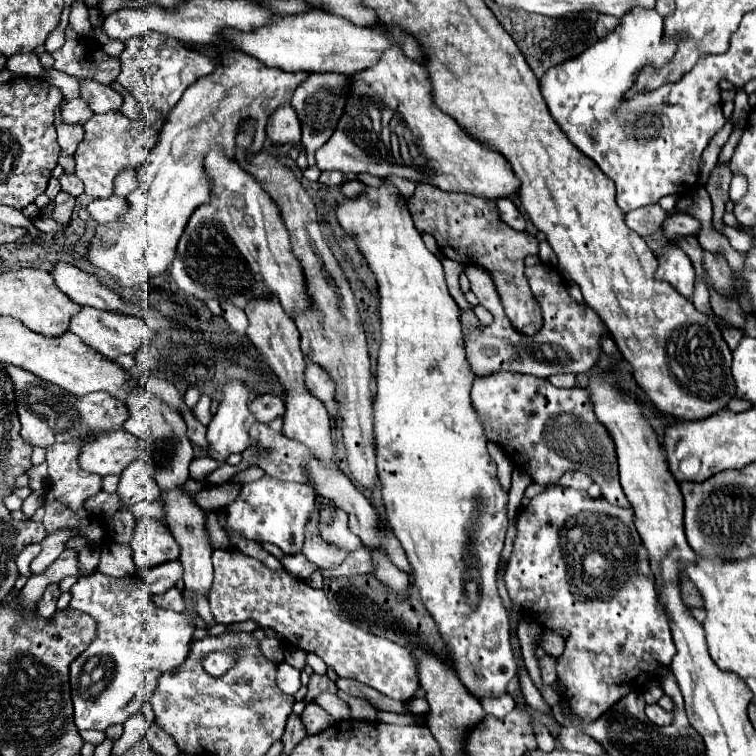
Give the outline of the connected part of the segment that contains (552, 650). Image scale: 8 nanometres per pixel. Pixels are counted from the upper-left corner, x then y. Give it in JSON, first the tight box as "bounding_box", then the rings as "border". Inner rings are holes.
{"bounding_box":[541,631,565,657],"border":[[[545,631],[545,637],[543,637],[543,641],[541,641],[541,647],[545,649],[547,655],[559,657],[559,655],[563,653],[563,645],[565,645],[565,639],[563,639],[563,637],[559,637],[559,635],[553,633],[553,631]]]}

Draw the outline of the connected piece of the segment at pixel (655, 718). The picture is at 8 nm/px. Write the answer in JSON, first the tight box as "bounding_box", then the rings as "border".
{"bounding_box":[645,705,673,725],"border":[[[647,705],[645,713],[647,713],[649,721],[655,723],[655,725],[669,725],[673,721],[673,713],[663,711],[659,705]]]}

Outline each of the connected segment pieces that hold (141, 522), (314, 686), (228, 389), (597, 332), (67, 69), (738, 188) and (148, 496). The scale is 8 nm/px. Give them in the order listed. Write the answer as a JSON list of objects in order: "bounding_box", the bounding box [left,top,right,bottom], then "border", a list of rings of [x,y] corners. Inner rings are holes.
[{"bounding_box":[129,517,179,569],"border":[[[149,517],[137,519],[129,547],[133,549],[137,569],[179,559],[179,545],[169,533],[169,527],[163,521]]]},{"bounding_box":[303,673,337,703],"border":[[[313,673],[311,675],[311,679],[309,679],[309,685],[307,685],[307,693],[305,693],[305,697],[303,697],[303,701],[305,703],[313,703],[315,701],[315,697],[317,695],[321,695],[321,693],[337,693],[337,685],[325,675],[317,675],[317,673]]]},{"bounding_box":[207,379,255,463],"border":[[[231,379],[229,383],[225,383],[223,401],[219,403],[217,413],[213,415],[213,421],[207,427],[207,443],[209,443],[207,453],[209,453],[211,459],[215,459],[219,463],[225,463],[231,453],[243,453],[249,445],[253,445],[253,439],[247,433],[249,425],[255,423],[255,417],[251,417],[249,407],[247,407],[251,397],[253,397],[253,391],[247,385],[243,385],[241,381]]]},{"bounding_box":[461,265,609,379],"border":[[[535,265],[535,267],[527,267],[527,271],[525,271],[531,291],[533,291],[535,299],[541,303],[541,311],[543,311],[543,327],[533,337],[527,337],[523,333],[517,333],[517,329],[513,329],[513,325],[505,317],[503,305],[495,293],[491,275],[485,269],[467,267],[465,271],[469,271],[467,277],[473,283],[473,287],[475,287],[473,291],[475,291],[475,295],[479,295],[481,305],[487,307],[495,319],[489,327],[483,327],[477,323],[473,313],[461,313],[467,361],[471,363],[471,369],[477,377],[485,375],[485,373],[493,373],[497,369],[505,369],[505,371],[513,371],[513,373],[527,373],[533,377],[547,379],[549,375],[555,375],[555,373],[575,373],[575,375],[585,373],[597,365],[597,361],[601,357],[601,337],[609,335],[609,331],[591,307],[587,307],[585,303],[577,303],[569,295],[569,291],[555,267]]]},{"bounding_box":[53,27,121,85],"border":[[[65,27],[65,45],[53,53],[53,69],[79,79],[95,79],[101,85],[111,85],[121,73],[121,61],[101,51],[97,43],[85,43],[85,37]]]},{"bounding_box":[731,173,747,201],"border":[[[735,173],[733,181],[731,181],[731,199],[739,201],[745,193],[747,193],[747,179],[745,179],[745,175]]]},{"bounding_box":[117,461,159,507],"border":[[[133,461],[123,473],[121,473],[121,481],[119,481],[119,489],[117,495],[121,497],[121,501],[131,507],[139,501],[153,501],[159,499],[159,489],[157,483],[153,481],[153,477],[149,477],[149,467],[145,465],[145,461]]]}]

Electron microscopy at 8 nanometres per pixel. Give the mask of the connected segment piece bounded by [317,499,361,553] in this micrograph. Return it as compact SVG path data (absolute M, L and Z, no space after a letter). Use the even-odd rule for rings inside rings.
M317 499L317 505L321 509L321 527L319 529L321 529L321 537L325 537L325 541L343 547L347 553L353 553L357 547L361 547L361 539L349 531L345 511L337 509L335 513L331 513L329 507L325 507L319 499Z

